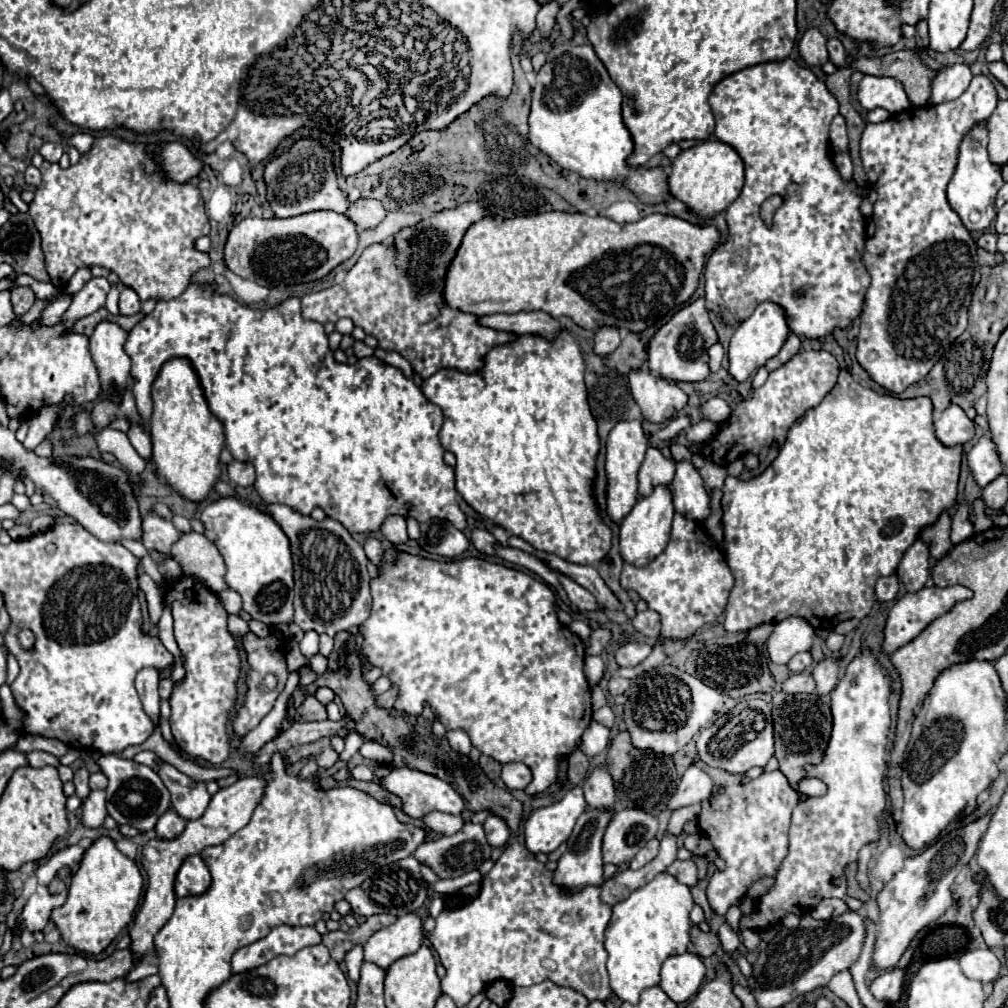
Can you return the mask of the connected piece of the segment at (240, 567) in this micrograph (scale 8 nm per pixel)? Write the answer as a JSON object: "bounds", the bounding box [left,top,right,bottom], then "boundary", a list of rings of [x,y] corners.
{"bounds":[201,496,293,626],"boundary":[[[221,496],[201,512],[205,536],[225,558],[225,582],[243,598],[243,610],[267,626],[291,622],[293,618],[293,558],[289,538],[279,530],[271,514],[259,510],[253,502],[237,496]]]}

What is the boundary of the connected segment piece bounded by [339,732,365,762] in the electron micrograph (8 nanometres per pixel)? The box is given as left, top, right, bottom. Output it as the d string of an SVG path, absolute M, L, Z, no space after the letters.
M351 732L351 734L345 738L345 750L339 754L339 758L347 762L347 760L361 748L363 742L365 742L365 738L363 738L359 732Z

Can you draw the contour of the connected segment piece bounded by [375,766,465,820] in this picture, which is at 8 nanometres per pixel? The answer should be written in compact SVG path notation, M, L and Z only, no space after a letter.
M389 768L389 774L385 774L385 776L381 776L381 778L377 778L375 776L375 782L379 782L387 792L391 792L391 794L395 794L395 796L399 796L401 798L401 802L403 802L403 812L407 814L407 816L411 816L411 818L417 818L417 820L421 820L421 818L425 818L427 814L431 814L431 812L449 812L449 814L459 814L465 806L463 806L463 800L461 800L461 796L447 784L447 782L443 782L443 780L439 780L439 778L435 778L435 776L429 776L429 774L423 774L423 772L419 772L419 770L411 770L411 768Z

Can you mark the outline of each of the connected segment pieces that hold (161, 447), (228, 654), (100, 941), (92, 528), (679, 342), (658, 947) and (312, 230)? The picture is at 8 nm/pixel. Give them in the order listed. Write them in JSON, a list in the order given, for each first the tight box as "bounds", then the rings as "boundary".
[{"bounds":[149,358,225,504],"boundary":[[[173,358],[161,368],[151,396],[153,418],[149,430],[155,474],[185,500],[201,504],[211,494],[221,476],[219,454],[225,446],[223,424],[219,418],[215,418],[215,414],[211,414],[199,386],[199,378],[185,358]]]},{"bounds":[159,574,241,766],"boundary":[[[183,574],[175,580],[163,578],[159,586],[163,588],[163,604],[171,608],[175,640],[185,658],[185,676],[173,686],[169,698],[171,732],[175,744],[191,758],[219,766],[231,754],[227,722],[237,702],[237,680],[241,674],[239,642],[227,630],[229,614],[223,610],[223,602],[199,578]]]},{"bounds":[51,836,143,954],"boundary":[[[99,836],[85,850],[79,870],[71,880],[69,896],[63,906],[53,910],[51,920],[57,924],[57,930],[69,946],[87,954],[99,954],[133,920],[141,890],[143,876],[139,866],[119,852],[109,836]]]},{"bounds":[25,458,141,542],"boundary":[[[39,458],[37,470],[25,470],[25,474],[35,482],[37,488],[43,488],[51,494],[57,506],[73,516],[87,532],[97,536],[103,542],[117,542],[119,538],[139,540],[141,536],[141,516],[137,508],[135,494],[127,480],[127,474],[111,464],[105,464],[97,458]]]},{"bounds":[647,298,717,382],"boundary":[[[697,298],[679,312],[673,314],[647,342],[647,366],[653,374],[659,374],[671,382],[699,382],[709,376],[707,348],[717,342],[717,334],[705,308],[705,298]]]},{"bounds":[605,872,693,1004],"boundary":[[[661,872],[645,886],[633,890],[629,898],[613,906],[613,916],[605,930],[605,950],[609,952],[609,982],[617,998],[637,1004],[645,988],[659,984],[661,964],[669,956],[687,952],[691,930],[689,912],[693,904],[689,886],[681,884],[673,874]]]},{"bounds":[223,212,357,286],"boundary":[[[307,212],[295,218],[245,218],[227,236],[223,260],[237,276],[259,286],[299,284],[327,276],[337,264],[353,256],[357,248],[355,224],[337,212]]]}]

